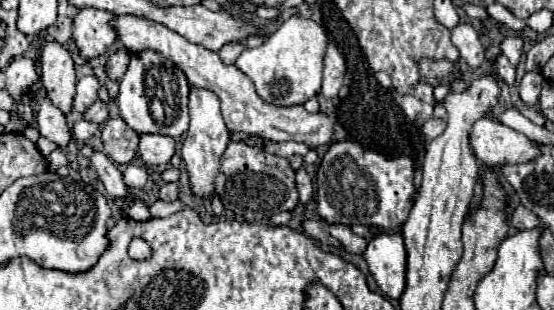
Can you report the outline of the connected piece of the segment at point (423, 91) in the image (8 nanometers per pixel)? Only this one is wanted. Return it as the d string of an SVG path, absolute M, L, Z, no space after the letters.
M418 83L418 85L414 87L413 95L423 102L426 102L433 106L438 105L433 96L433 87L429 84Z

